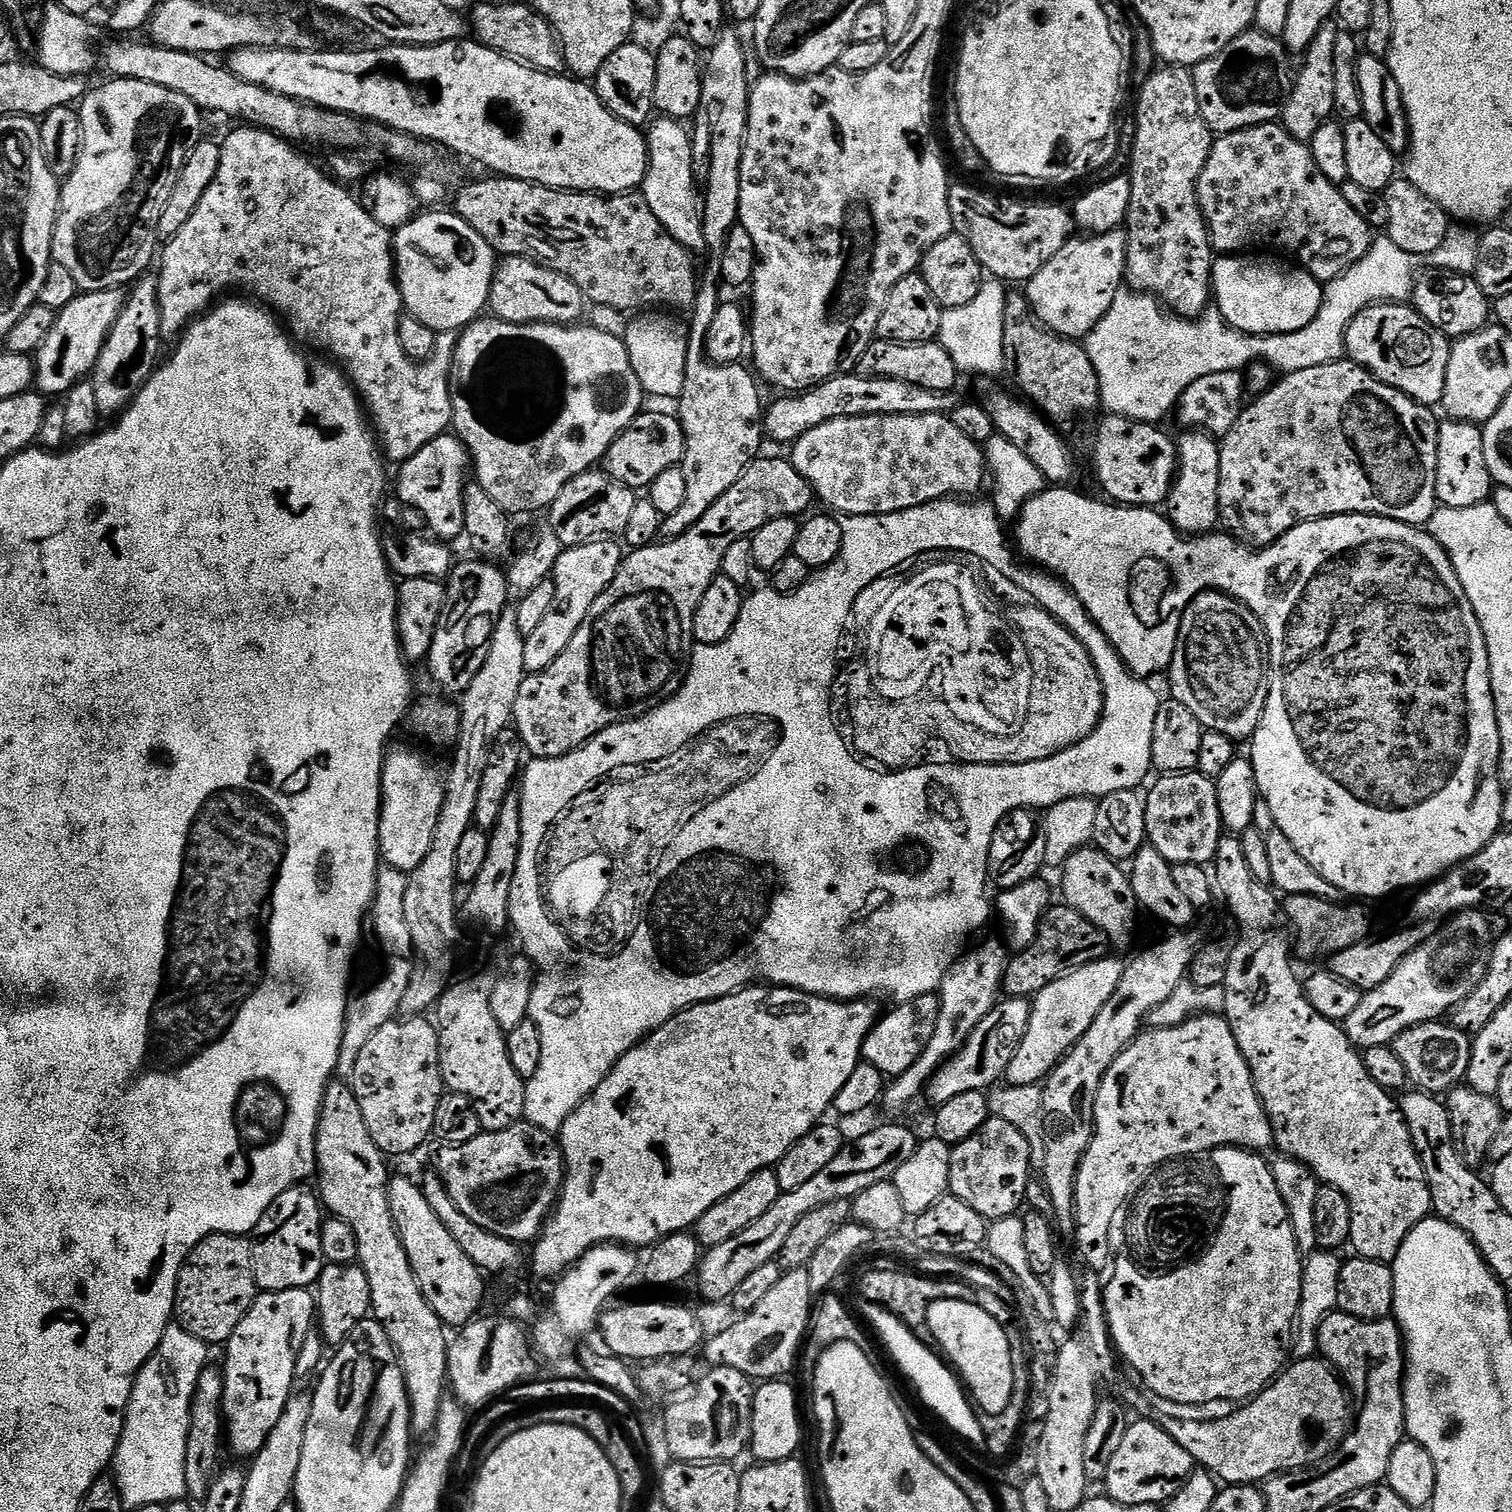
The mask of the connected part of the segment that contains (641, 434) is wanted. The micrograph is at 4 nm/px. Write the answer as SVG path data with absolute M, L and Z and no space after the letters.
M641 411L631 426L612 443L602 461L603 471L633 490L647 490L658 474L684 463L684 431L679 419L673 413L671 416L668 412L648 411Z

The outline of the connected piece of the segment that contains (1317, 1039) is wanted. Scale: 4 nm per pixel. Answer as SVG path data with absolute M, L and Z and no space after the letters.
M1221 835L1216 858L1210 868L1219 895L1220 892L1224 895L1240 927L1240 937L1235 937L1230 966L1226 966L1226 978L1222 985L1222 1015L1238 1042L1238 1050L1242 1050L1242 1058L1246 1058L1250 1066L1256 1092L1272 1123L1275 1147L1308 1165L1321 1185L1346 1194L1352 1215L1350 1244L1356 1247L1355 1255L1391 1264L1402 1242L1406 1242L1406 1234L1410 1234L1418 1222L1428 1219L1432 1212L1428 1179L1412 1144L1410 1130L1400 1113L1399 1103L1393 1093L1382 1090L1382 1086L1366 1074L1364 1057L1348 1040L1343 1027L1335 1020L1322 1018L1322 1014L1318 1014L1318 1010L1314 1010L1312 1003L1304 997L1301 977L1296 977L1292 969L1289 937L1287 940L1282 933L1276 932L1276 923L1282 920L1281 901L1269 885L1263 884L1250 871L1239 835Z

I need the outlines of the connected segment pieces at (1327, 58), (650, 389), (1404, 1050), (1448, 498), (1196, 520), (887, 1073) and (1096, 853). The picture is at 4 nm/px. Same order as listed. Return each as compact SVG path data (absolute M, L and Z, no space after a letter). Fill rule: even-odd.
M1330 22L1318 30L1314 42L1305 50L1302 63L1294 76L1292 91L1288 93L1282 109L1282 123L1286 131L1294 138L1310 142L1314 134L1318 134L1318 126L1329 123L1333 119L1334 106L1334 42L1338 28Z
M640 314L629 323L626 334L622 338L630 356L630 366L649 397L661 396L664 400L675 401L682 394L682 386L686 376L686 362L688 361L689 325L675 320L672 314Z
M1432 1021L1407 1028L1396 1036L1392 1047L1406 1067L1409 1083L1428 1095L1442 1096L1459 1087L1466 1079L1470 1062L1471 1037L1449 1023Z
M1445 419L1438 434L1436 499L1446 508L1465 508L1489 503L1494 481L1486 466L1484 434L1479 424Z
M1188 430L1184 437L1176 440L1176 481L1166 501L1169 522L1185 537L1207 536L1217 531L1221 523L1218 486L1222 474L1222 458L1217 437L1204 430ZM1217 524L1217 528L1216 528Z
M939 995L919 996L905 1004L896 1004L893 1012L877 1019L876 1025L864 1039L863 1063L874 1066L886 1078L895 1078L906 1074L914 1062L926 1050L930 1037L934 1035L934 1026L938 1026Z
M1089 846L1079 848L1064 864L1060 880L1060 888L1064 891L1063 903L1067 907L1078 910L1082 918L1086 918L1102 934L1106 934L1113 945L1128 948L1136 936L1136 927L1140 924L1142 909L1140 899L1134 894L1131 875L1124 872L1119 863L1111 860L1101 848Z

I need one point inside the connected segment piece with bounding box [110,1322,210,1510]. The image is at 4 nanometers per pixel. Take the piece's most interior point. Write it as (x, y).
(149, 1467)

